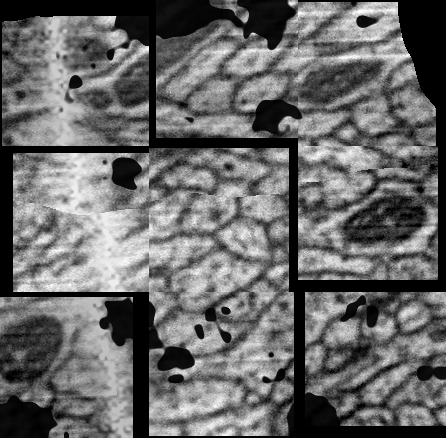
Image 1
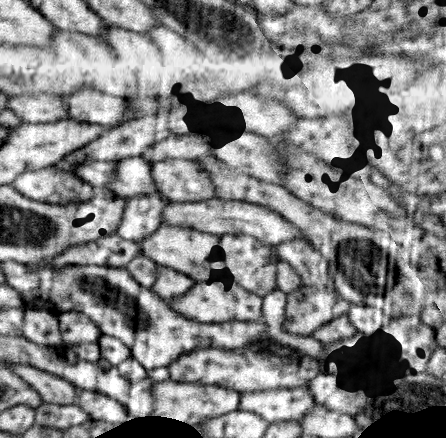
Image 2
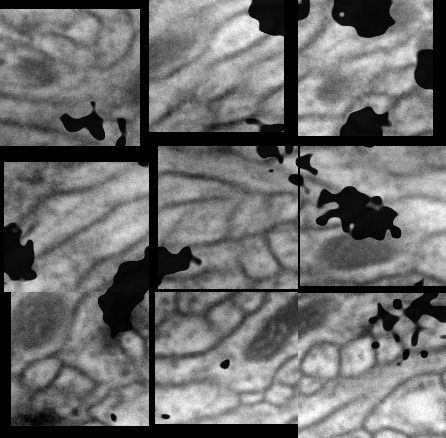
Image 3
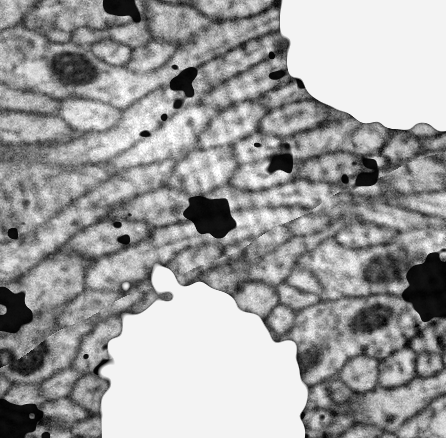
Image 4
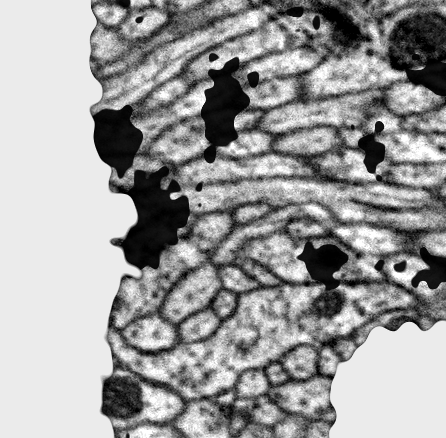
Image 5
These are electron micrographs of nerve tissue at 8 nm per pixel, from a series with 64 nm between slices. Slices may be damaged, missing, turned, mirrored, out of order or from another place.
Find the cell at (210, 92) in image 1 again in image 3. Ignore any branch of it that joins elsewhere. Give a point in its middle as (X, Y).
(192, 120)

